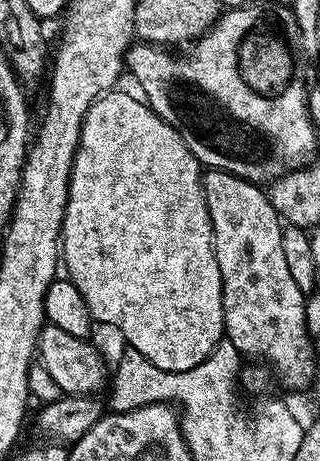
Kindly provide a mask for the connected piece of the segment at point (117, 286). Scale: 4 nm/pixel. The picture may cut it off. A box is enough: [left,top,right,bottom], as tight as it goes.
[60,90,225,372]

